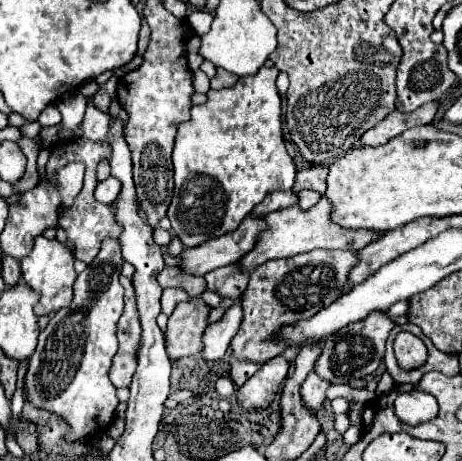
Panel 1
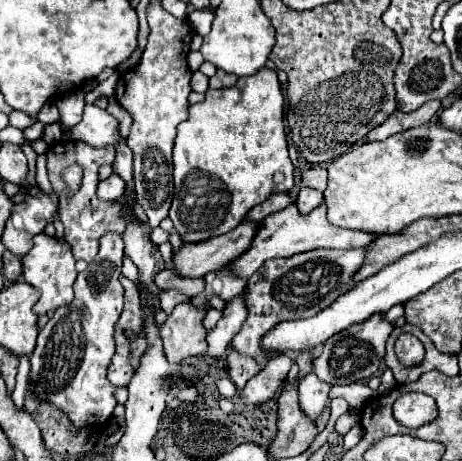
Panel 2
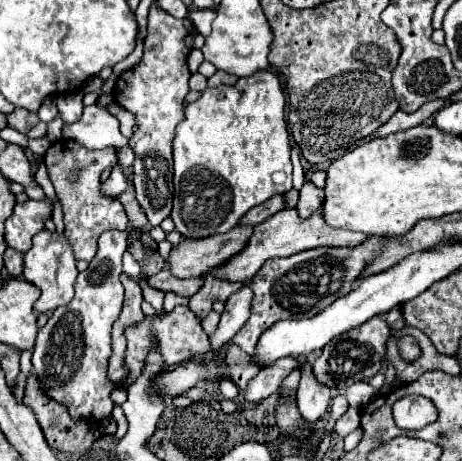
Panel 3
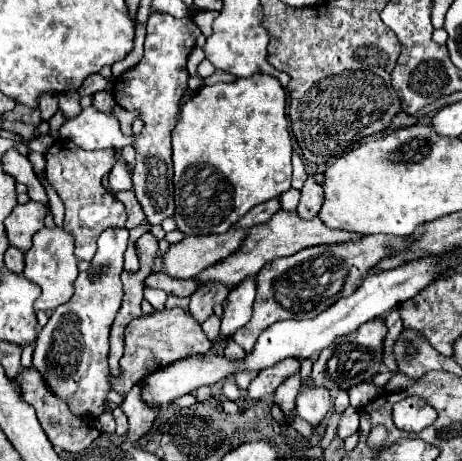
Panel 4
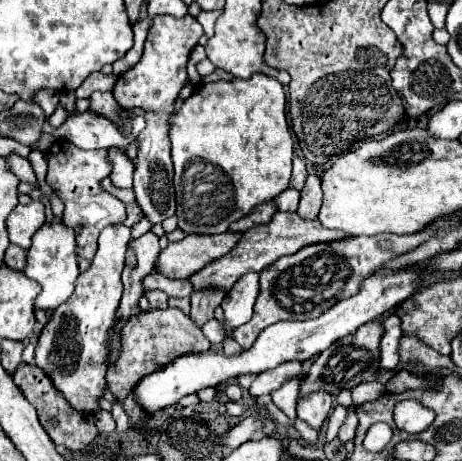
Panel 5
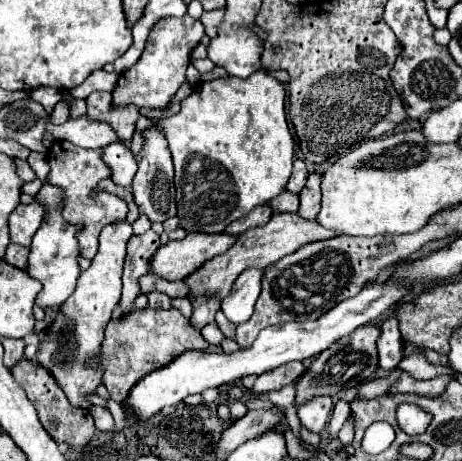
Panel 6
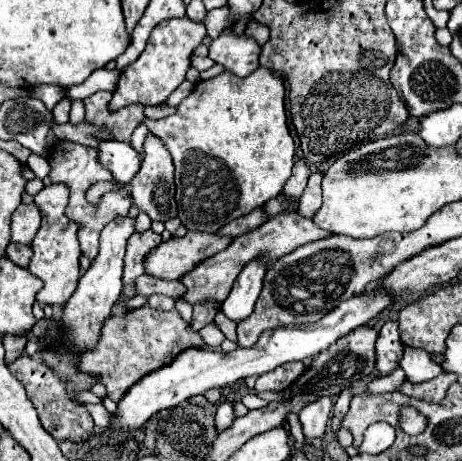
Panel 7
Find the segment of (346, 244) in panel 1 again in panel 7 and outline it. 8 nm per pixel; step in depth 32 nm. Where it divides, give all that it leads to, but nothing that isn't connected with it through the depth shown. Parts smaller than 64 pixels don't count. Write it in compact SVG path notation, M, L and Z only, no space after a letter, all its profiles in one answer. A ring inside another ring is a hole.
M296 214L274 216L268 222L264 222L260 228L256 228L256 230L244 234L244 236L234 238L232 244L226 250L202 260L200 264L196 264L194 270L186 272L186 276L180 278L186 286L186 292L184 292L182 298L192 306L200 304L200 302L224 302L224 298L232 290L232 284L238 278L240 270L250 260L254 260L256 256L266 256L268 260L278 260L278 258L290 254L292 250L296 250L298 246L320 240L320 238L326 238L326 236L330 236L326 230L318 228L310 218L304 218L300 214L298 216Z

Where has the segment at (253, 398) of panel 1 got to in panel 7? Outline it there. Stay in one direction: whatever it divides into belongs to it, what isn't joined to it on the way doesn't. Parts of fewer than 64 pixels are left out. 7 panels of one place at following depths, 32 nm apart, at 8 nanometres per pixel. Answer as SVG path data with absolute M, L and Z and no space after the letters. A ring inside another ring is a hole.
M288 362L288 364L284 364L284 366L278 366L278 368L272 370L272 372L262 374L262 376L256 380L254 390L256 390L256 392L262 392L262 390L282 392L282 390L288 388L304 370L306 370L306 368L304 368L302 362Z

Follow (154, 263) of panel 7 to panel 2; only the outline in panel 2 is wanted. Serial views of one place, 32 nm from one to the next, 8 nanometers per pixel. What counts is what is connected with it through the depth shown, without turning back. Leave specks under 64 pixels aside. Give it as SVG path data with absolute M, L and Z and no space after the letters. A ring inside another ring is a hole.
M244 222L240 228L234 228L224 236L214 236L200 244L184 244L172 254L174 272L178 276L198 278L212 270L220 270L224 264L230 264L232 258L238 258L248 250L256 228L254 222Z

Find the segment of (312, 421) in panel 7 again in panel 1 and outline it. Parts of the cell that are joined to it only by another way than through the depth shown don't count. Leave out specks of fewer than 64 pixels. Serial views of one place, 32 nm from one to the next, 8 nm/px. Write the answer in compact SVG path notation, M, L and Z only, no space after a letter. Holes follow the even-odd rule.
M310 372L304 380L304 384L300 386L300 396L304 398L304 406L312 412L312 414L318 414L324 404L326 404L326 390L328 390L328 382L322 380L316 372Z

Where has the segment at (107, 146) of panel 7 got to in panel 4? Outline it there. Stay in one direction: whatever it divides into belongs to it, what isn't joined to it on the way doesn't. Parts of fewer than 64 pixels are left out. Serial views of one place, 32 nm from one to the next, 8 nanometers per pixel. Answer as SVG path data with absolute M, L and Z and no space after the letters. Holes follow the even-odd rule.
M116 152L116 164L110 172L110 188L112 190L130 190L132 188L132 174L130 166L124 164L120 152Z

